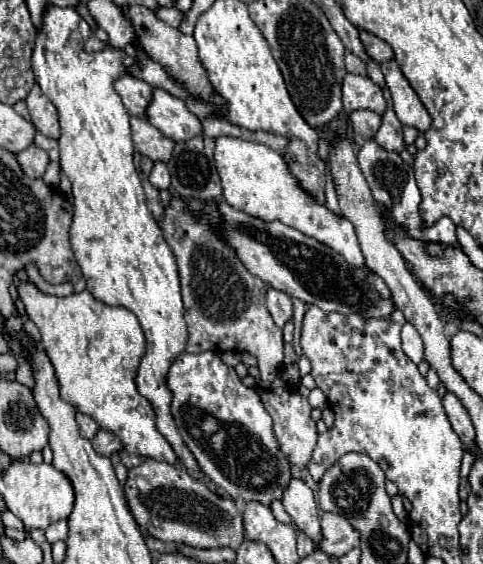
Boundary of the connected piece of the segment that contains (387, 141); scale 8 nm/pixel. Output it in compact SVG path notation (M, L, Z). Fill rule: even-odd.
M385 92L385 100L387 100L387 110L383 114L383 122L381 122L379 132L375 134L375 140L387 152L401 152L405 148L405 142L403 142L403 126L401 126L399 118L393 112L389 92Z

